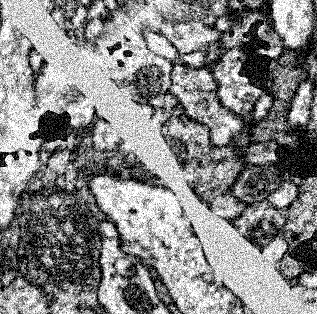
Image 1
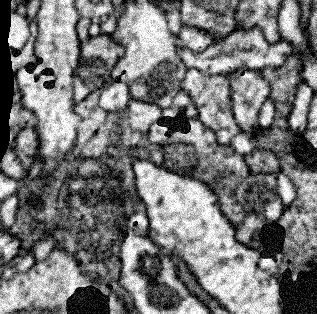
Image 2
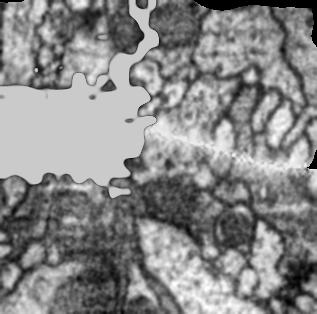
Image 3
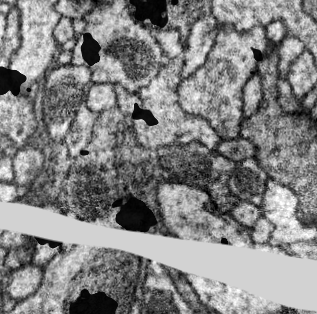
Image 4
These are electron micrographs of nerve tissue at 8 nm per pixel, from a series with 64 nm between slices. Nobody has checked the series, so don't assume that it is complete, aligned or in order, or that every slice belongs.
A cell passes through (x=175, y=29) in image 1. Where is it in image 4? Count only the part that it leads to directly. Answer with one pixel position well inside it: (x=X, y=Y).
(x=170, y=41)

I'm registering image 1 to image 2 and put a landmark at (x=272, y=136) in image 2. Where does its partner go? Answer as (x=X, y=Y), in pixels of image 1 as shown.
(x=272, y=127)

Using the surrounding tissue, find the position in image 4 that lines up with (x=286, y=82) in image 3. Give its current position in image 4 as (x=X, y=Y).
(x=306, y=36)

